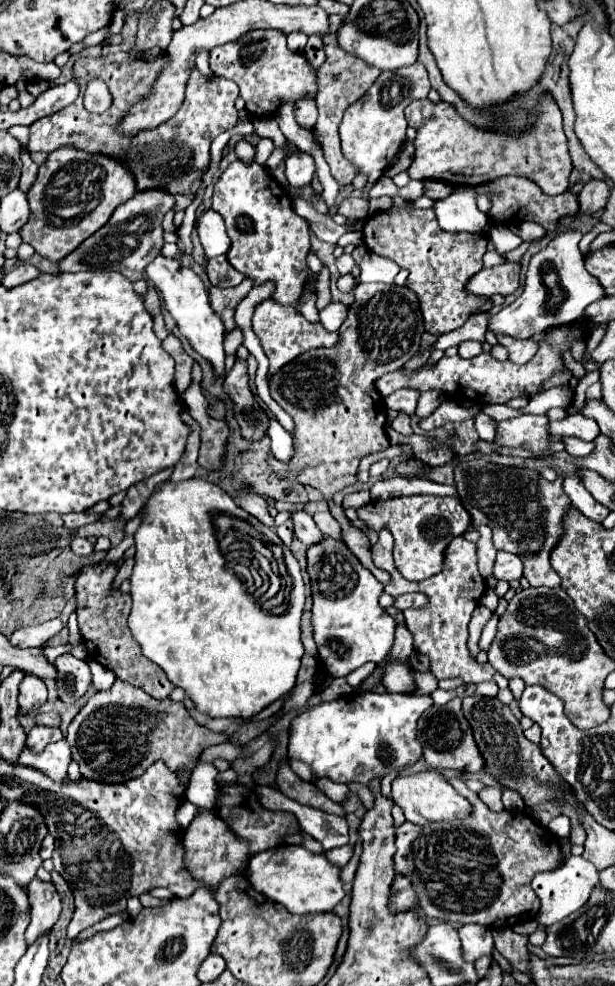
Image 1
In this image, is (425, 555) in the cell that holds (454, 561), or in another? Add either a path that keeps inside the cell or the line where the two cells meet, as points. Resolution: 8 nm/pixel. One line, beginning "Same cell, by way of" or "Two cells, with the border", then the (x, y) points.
Two cells, with the border (392, 534), (394, 538), (393, 560), (396, 569), (410, 581), (423, 581), (439, 573), (443, 567), (448, 545), (452, 542), (452, 539), (462, 536)

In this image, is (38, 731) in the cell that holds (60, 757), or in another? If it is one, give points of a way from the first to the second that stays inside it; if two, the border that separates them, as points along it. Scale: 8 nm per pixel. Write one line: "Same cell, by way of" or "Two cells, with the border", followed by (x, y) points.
Two cells, with the border (25, 746), (28, 746), (28, 749), (30, 749), (30, 751), (40, 754), (41, 752), (44, 752), (44, 749), (50, 743), (60, 742), (63, 738)

